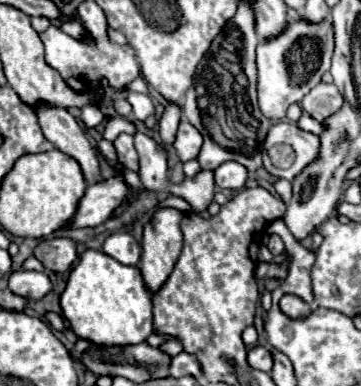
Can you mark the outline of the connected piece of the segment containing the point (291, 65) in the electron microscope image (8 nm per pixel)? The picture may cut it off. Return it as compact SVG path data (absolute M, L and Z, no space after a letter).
M325 19L319 25L305 21L289 21L287 29L257 47L257 93L259 109L267 119L283 119L291 103L301 103L301 99L321 83L321 75L329 71L333 55L333 27Z

